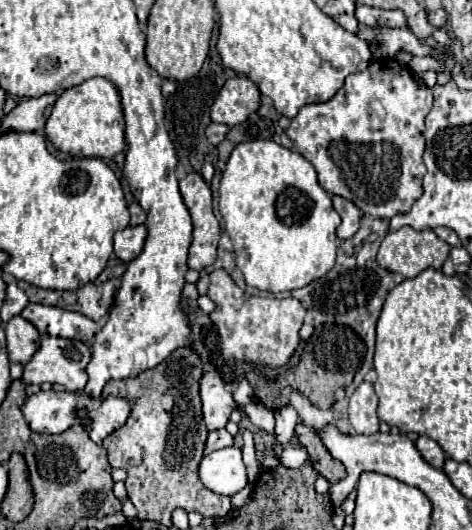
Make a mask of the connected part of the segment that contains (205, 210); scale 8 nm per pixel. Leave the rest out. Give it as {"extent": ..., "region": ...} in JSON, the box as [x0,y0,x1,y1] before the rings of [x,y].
{"extent":[180,172,220,272],"region":[[[190,172],[180,180],[180,192],[194,222],[194,240],[188,254],[188,268],[200,272],[214,264],[220,240],[220,222],[212,210],[212,190],[200,172]]]}

